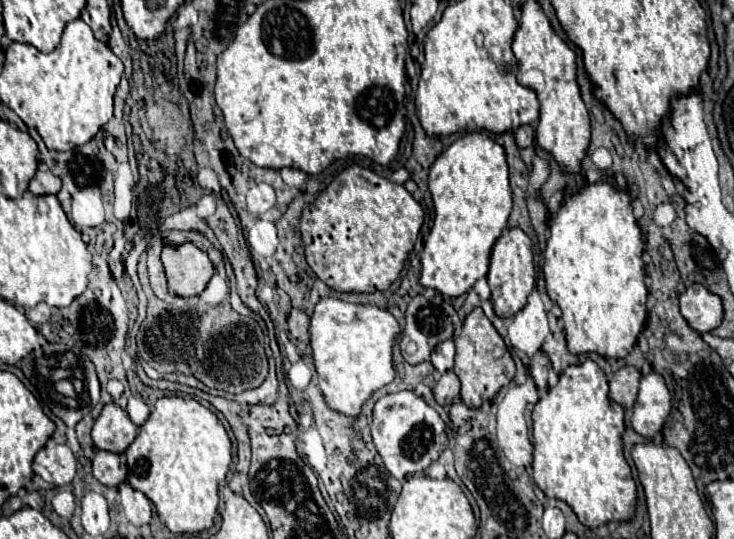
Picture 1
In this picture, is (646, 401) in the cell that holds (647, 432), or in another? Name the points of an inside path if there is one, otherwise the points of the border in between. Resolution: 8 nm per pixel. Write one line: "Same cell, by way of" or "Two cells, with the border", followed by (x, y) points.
Same cell, by way of (657, 426)

